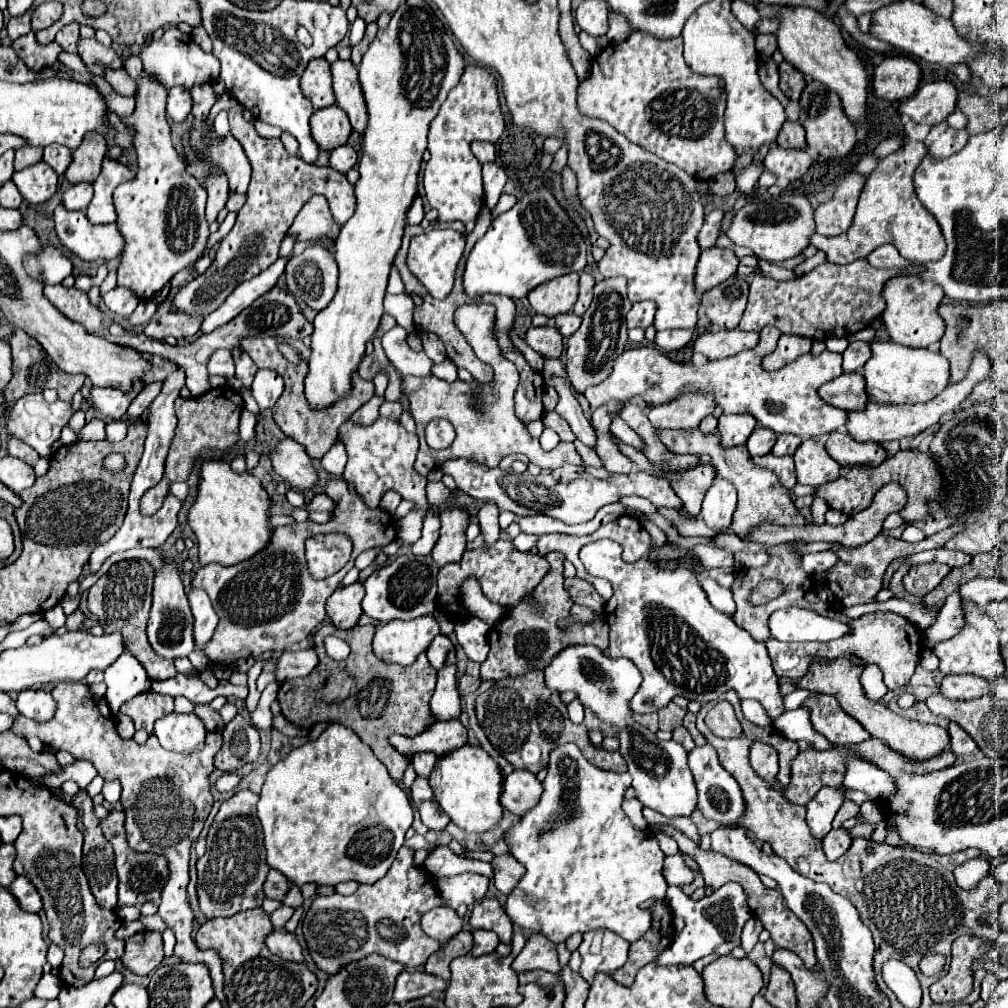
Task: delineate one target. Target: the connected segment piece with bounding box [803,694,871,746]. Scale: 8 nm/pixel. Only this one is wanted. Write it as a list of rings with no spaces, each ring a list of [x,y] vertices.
[[[811,694],[803,706],[811,712],[813,728],[835,746],[851,746],[871,738],[871,734],[855,718],[839,710],[839,704],[831,696]]]

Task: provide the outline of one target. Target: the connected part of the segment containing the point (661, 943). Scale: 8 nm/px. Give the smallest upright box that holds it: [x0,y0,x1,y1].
[611,900,675,986]

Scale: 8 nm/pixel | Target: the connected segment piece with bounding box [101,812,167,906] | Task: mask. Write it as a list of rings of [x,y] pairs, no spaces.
[[[109,812],[105,820],[101,820],[101,828],[105,838],[113,844],[115,850],[115,870],[119,874],[119,904],[121,906],[141,906],[143,902],[159,902],[163,882],[167,882],[167,862],[155,854],[139,854],[129,848],[125,840],[123,812]]]

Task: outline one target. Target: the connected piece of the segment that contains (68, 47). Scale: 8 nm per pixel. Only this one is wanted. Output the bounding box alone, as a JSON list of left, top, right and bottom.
[55,24,79,54]

